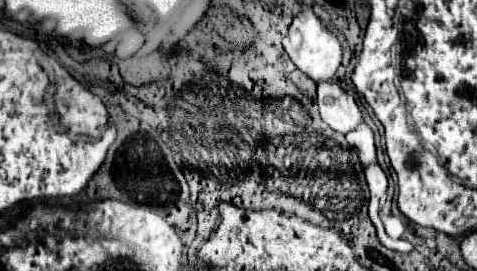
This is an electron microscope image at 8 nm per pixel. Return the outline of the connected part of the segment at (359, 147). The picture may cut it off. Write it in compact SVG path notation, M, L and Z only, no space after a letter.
M361 124L359 128L355 128L355 132L347 134L347 142L351 146L351 150L359 156L359 162L363 168L367 168L369 164L373 164L375 158L375 144L373 144L373 132L367 124Z

